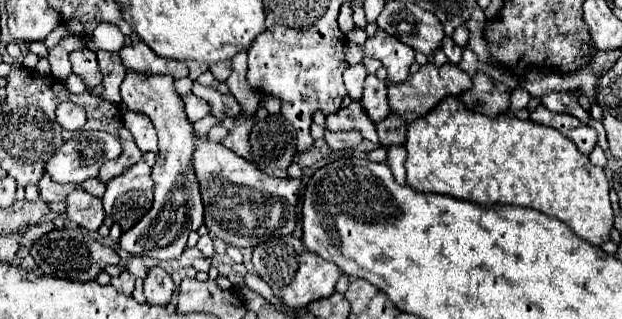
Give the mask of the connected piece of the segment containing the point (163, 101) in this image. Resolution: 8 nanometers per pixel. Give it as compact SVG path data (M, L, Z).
M127 72L121 84L121 98L129 110L145 114L159 136L159 154L153 166L155 200L151 212L147 212L131 230L123 232L119 246L131 256L147 256L155 260L179 258L191 232L203 224L203 200L199 194L199 182L191 166L191 154L195 152L193 126L187 120L183 98L177 94L171 76L153 76L143 72Z

